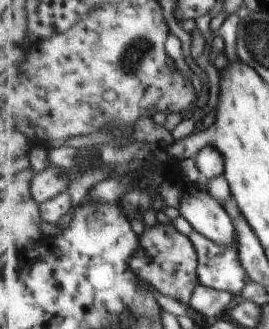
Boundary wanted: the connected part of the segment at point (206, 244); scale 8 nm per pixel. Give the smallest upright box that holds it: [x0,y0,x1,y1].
[190,230,251,296]

